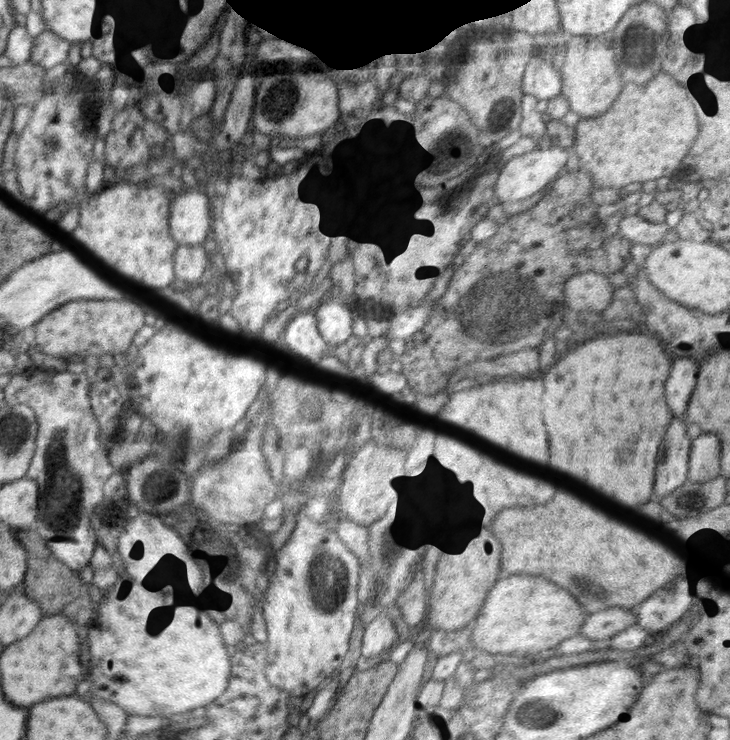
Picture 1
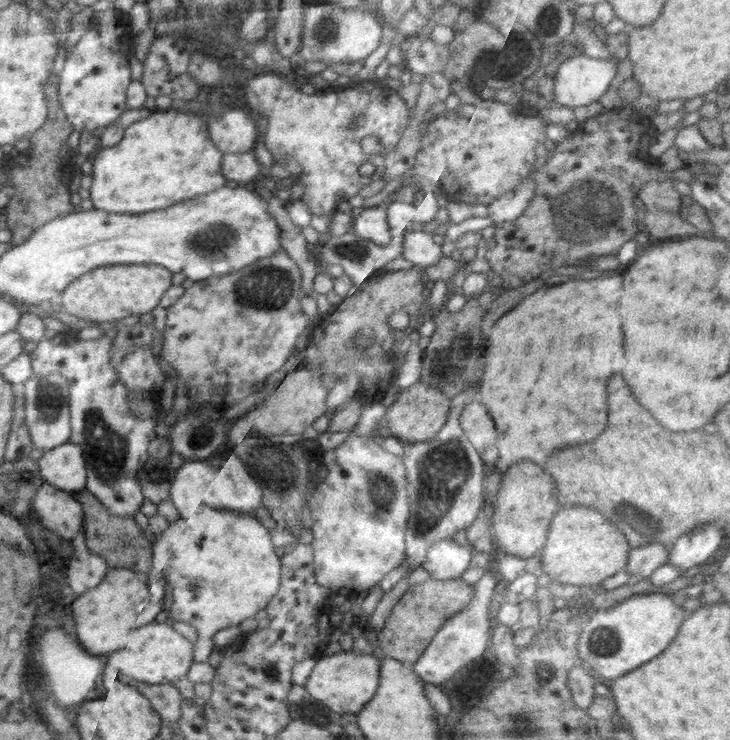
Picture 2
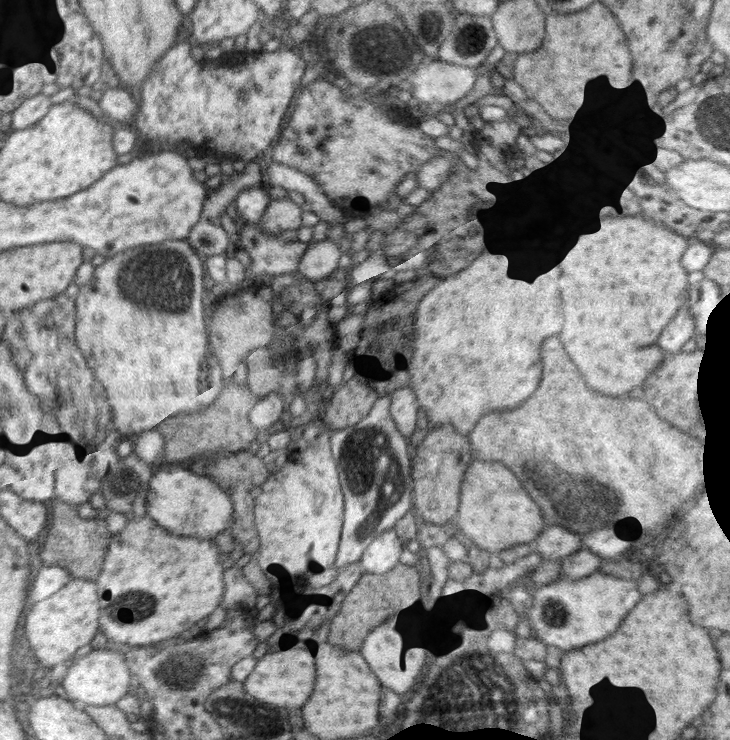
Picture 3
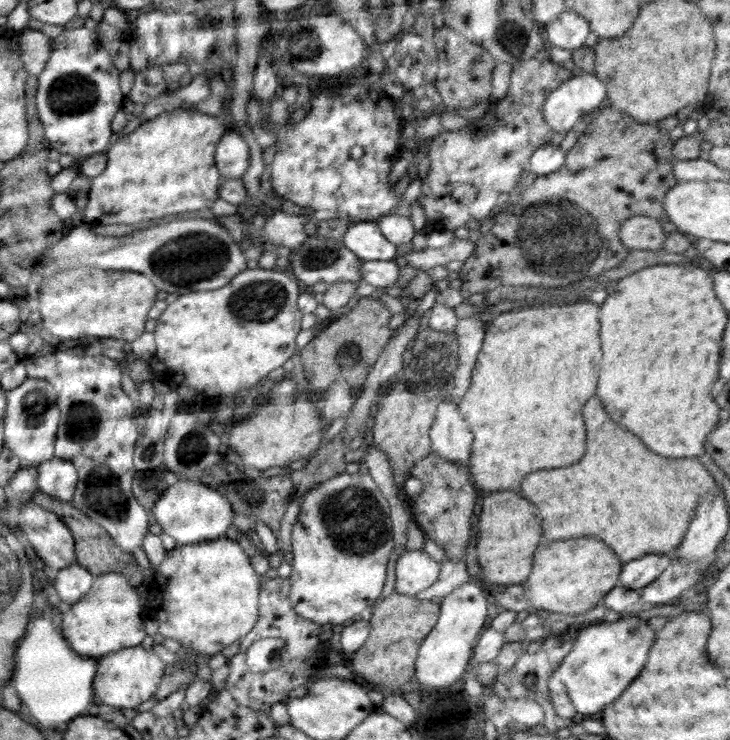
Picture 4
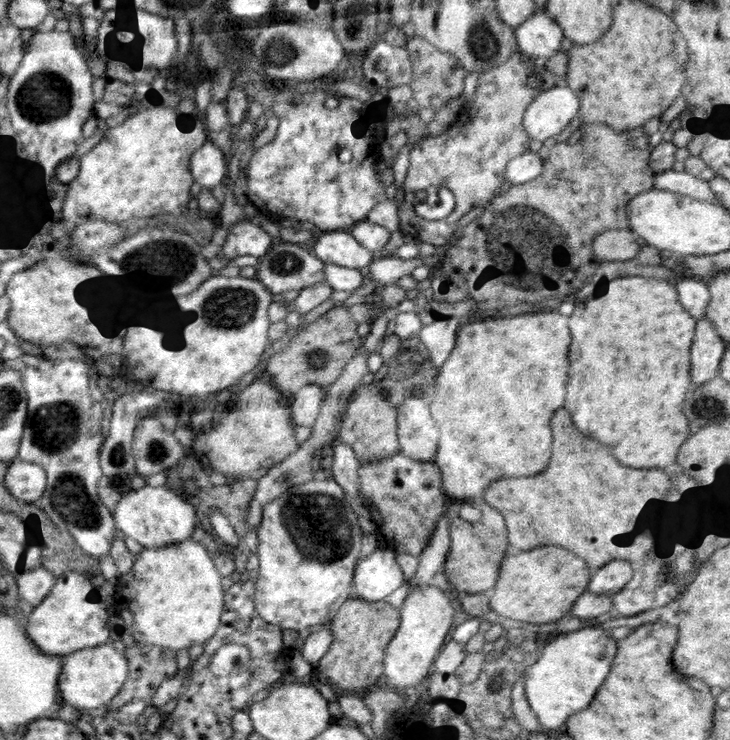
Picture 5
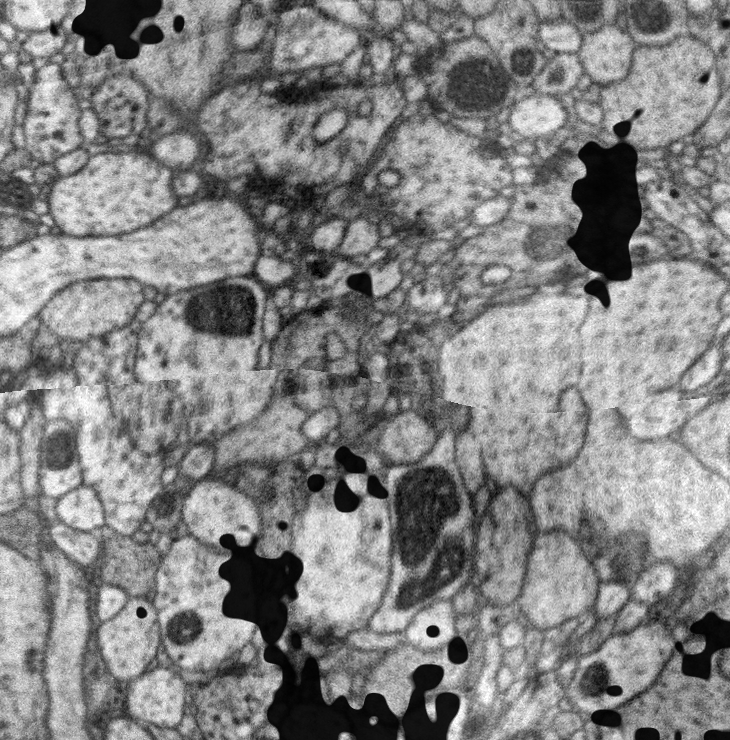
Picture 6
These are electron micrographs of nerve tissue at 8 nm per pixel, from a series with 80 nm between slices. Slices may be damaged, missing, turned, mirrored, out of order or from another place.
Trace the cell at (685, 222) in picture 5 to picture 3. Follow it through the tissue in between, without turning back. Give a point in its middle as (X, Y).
(704, 185)

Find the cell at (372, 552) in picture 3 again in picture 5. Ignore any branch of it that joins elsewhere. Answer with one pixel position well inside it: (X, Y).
(379, 575)

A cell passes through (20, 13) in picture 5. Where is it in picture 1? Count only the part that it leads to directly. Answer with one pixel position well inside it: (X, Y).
(47, 50)

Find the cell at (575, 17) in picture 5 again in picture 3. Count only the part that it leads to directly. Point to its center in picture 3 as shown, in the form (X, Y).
(519, 26)

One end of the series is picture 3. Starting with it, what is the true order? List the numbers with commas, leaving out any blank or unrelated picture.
3, 6, 2, 1, 4, 5

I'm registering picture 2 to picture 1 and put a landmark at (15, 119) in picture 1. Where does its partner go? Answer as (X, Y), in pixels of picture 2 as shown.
(54, 52)

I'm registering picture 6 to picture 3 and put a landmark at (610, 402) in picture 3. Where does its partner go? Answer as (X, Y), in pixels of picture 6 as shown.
(649, 445)

